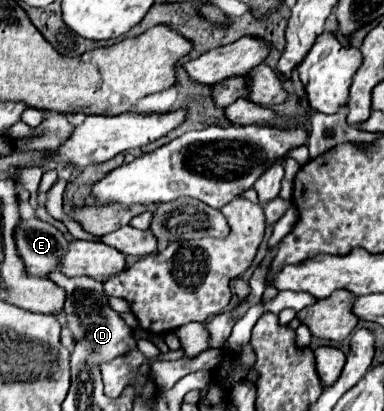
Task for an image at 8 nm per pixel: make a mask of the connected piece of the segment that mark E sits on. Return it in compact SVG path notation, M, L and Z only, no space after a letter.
M36 218L20 222L16 244L20 246L20 256L32 276L48 276L50 272L60 270L62 256L70 246L56 226Z

